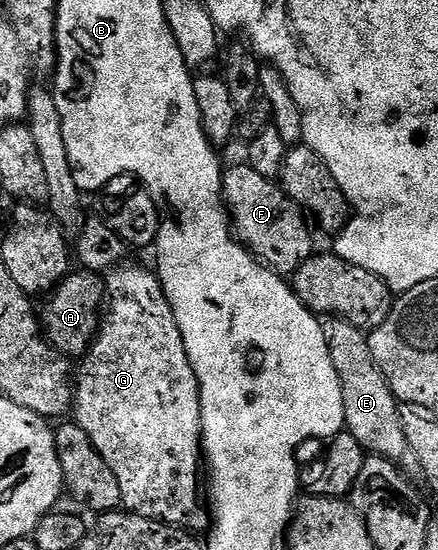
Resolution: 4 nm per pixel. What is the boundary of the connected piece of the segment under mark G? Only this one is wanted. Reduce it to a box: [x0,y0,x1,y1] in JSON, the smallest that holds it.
[73,264,212,530]

